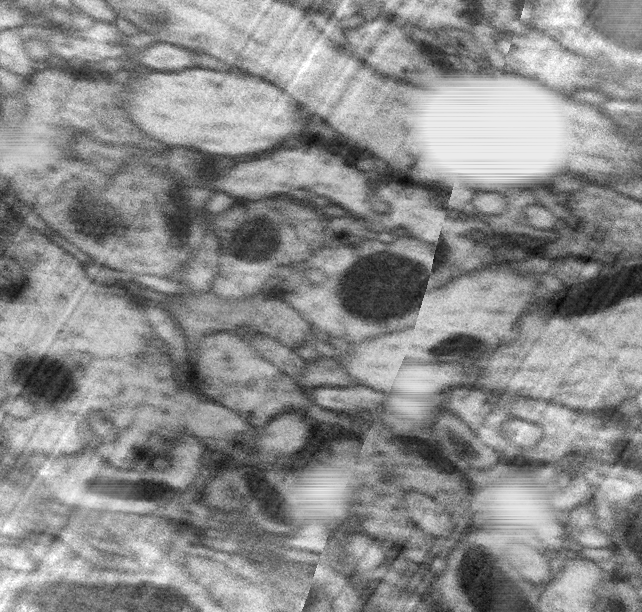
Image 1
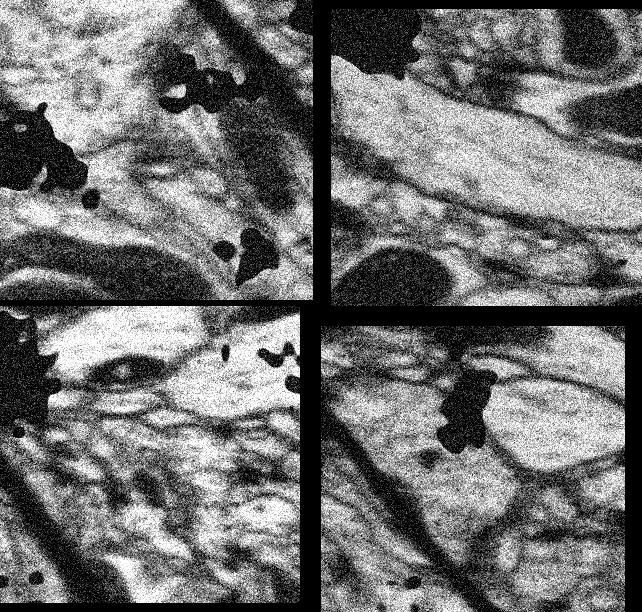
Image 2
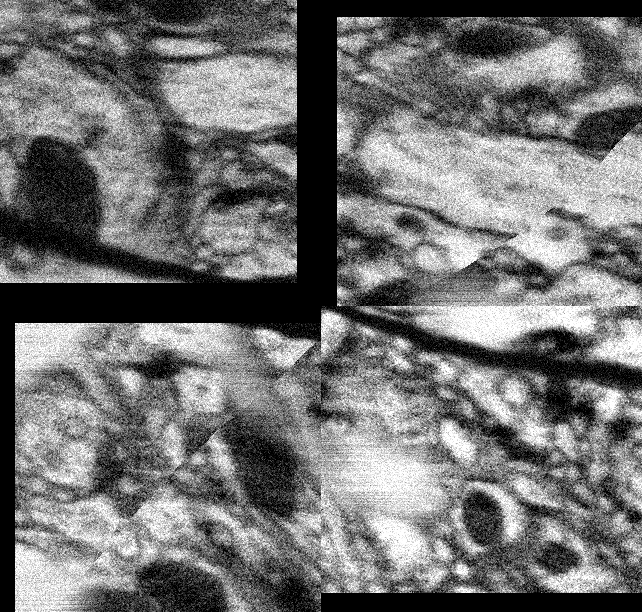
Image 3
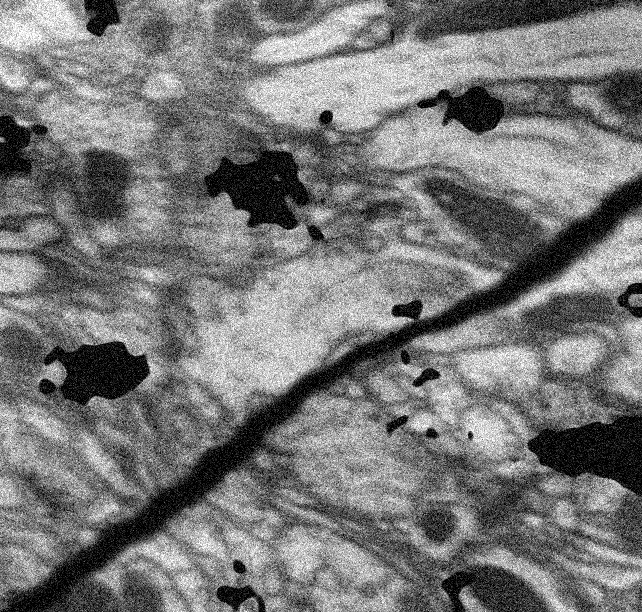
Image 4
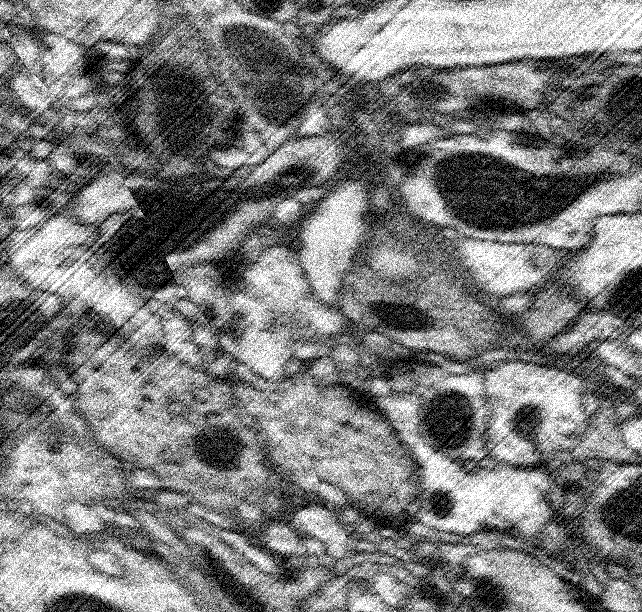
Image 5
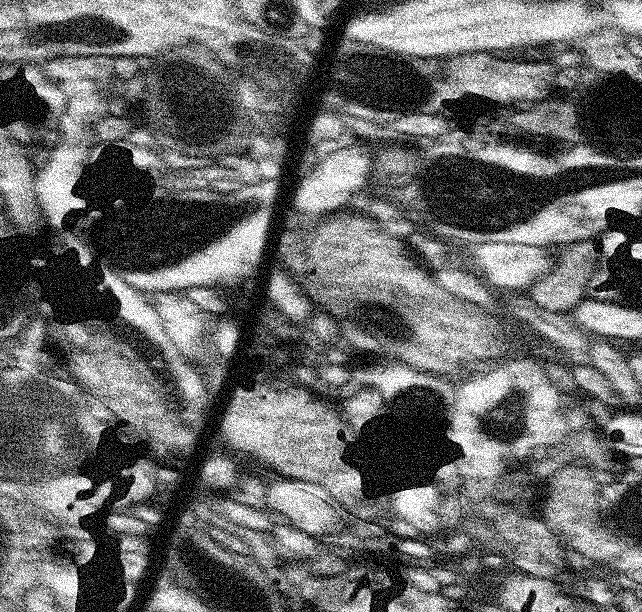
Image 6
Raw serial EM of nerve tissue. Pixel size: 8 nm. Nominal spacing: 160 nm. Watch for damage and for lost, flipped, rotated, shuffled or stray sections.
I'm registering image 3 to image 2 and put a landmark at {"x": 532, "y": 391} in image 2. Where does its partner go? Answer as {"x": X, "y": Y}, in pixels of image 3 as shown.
{"x": 188, "y": 70}

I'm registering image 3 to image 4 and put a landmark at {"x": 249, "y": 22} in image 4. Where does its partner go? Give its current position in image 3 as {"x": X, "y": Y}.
{"x": 197, "y": 9}

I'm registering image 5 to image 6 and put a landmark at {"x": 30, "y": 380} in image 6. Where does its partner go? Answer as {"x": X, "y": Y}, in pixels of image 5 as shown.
{"x": 9, "y": 383}

